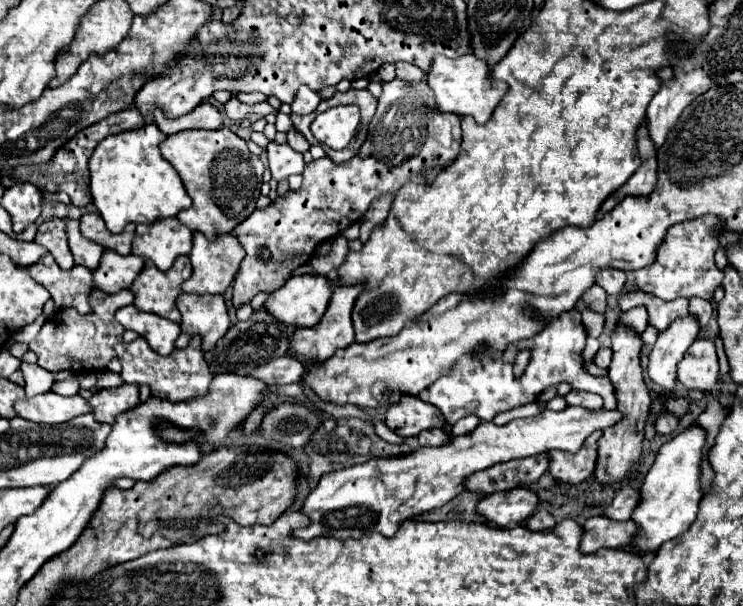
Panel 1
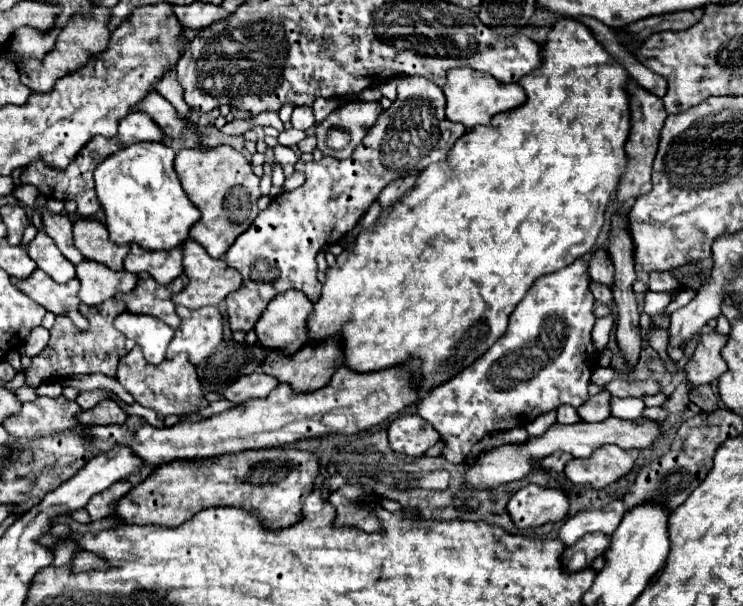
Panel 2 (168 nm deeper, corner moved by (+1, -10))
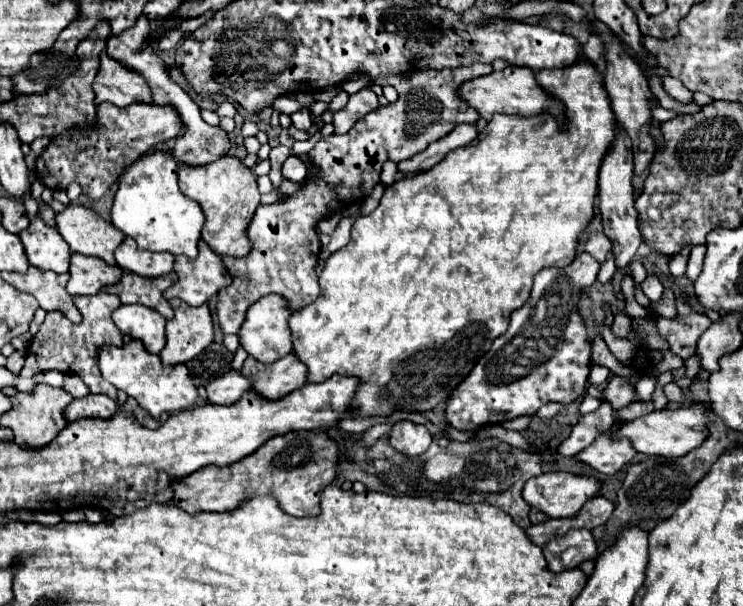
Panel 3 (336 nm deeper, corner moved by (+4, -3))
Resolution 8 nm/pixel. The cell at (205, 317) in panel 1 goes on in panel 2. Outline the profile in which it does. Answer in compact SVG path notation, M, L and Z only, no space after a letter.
M176 306L176 314L182 324L168 346L168 358L186 352L192 364L200 364L224 340L222 314L216 306L204 306L198 310Z

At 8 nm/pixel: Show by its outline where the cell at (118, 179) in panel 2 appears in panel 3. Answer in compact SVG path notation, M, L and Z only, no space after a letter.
M159 151L145 155L127 167L127 173L119 181L119 191L115 193L111 221L127 237L133 237L139 249L167 251L171 255L187 255L189 259L197 257L203 211L197 201L181 193L177 185L177 163L169 153Z

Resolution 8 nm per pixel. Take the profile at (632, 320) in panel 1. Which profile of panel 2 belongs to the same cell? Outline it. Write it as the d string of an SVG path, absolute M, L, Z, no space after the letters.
M646 292L646 296L644 296L644 308L642 308L642 312L644 314L650 314L650 316L654 316L654 314L660 314L666 306L670 304L670 296L668 294L656 294L656 292Z

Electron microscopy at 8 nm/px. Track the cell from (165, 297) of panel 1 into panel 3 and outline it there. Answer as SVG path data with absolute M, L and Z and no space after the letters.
M123 271L121 281L117 285L105 287L105 293L119 295L121 303L125 303L125 305L141 303L145 307L151 307L151 309L159 311L165 319L171 319L173 317L173 309L167 303L167 299L163 299L163 291L169 285L173 285L169 275L163 275L163 277L141 277L137 273Z

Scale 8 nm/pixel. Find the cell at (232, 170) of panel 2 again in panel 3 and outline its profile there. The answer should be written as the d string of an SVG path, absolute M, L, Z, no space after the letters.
M221 157L211 165L203 167L179 167L179 187L183 195L197 201L205 213L203 239L219 255L245 257L253 243L249 241L247 227L259 207L261 193L257 191L257 179L237 157Z

